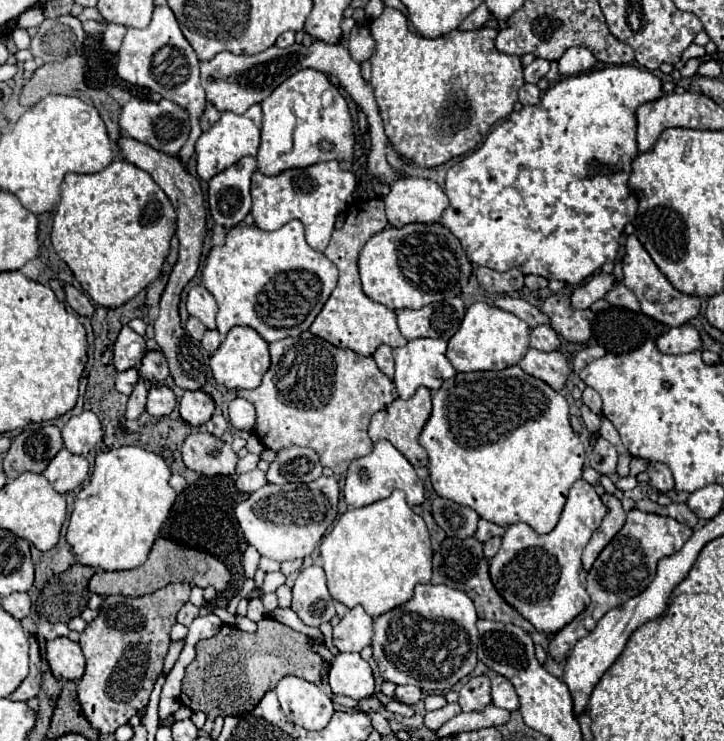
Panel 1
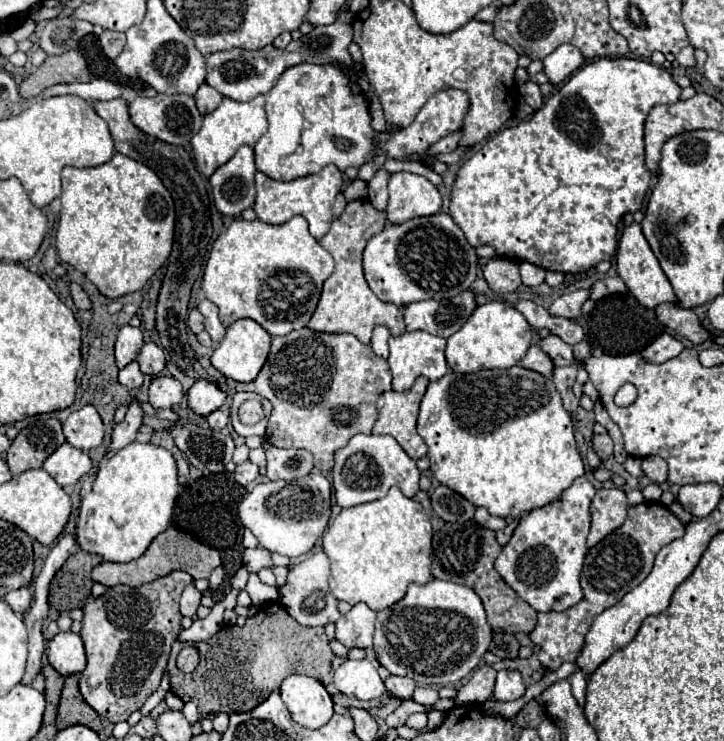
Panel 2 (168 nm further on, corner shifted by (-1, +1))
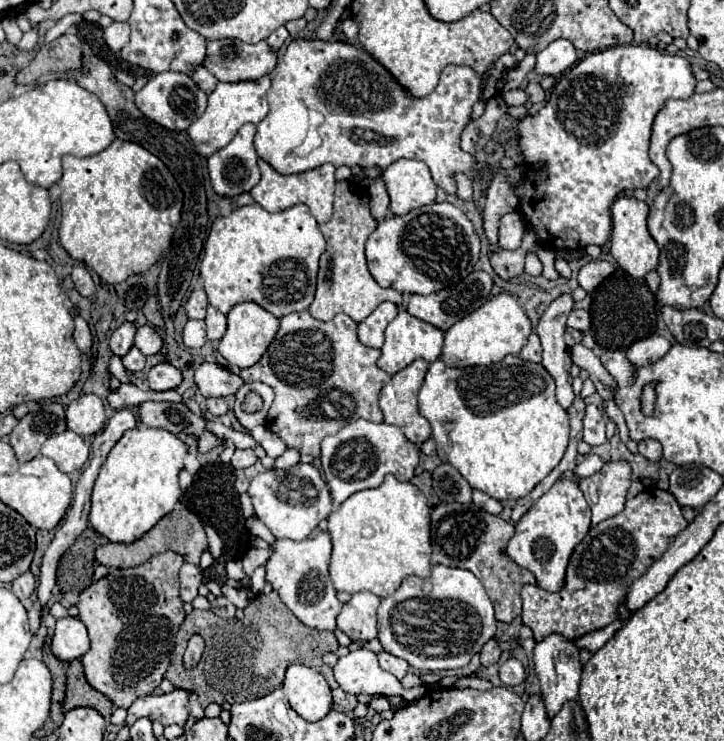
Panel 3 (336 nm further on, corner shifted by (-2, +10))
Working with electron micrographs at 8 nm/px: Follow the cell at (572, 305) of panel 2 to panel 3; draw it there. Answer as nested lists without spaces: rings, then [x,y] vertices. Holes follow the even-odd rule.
[[[569,293],[559,295],[543,313],[539,319],[539,325],[535,333],[541,339],[543,345],[543,367],[551,373],[551,377],[557,383],[557,401],[563,409],[571,405],[575,399],[573,389],[571,389],[571,359],[569,359],[569,347],[563,341],[565,335],[565,321],[573,309],[575,301]]]

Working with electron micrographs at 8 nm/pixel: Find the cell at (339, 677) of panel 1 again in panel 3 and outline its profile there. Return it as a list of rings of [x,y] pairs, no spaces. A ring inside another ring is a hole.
[[[365,647],[351,651],[345,657],[339,657],[337,665],[333,667],[333,673],[341,689],[353,695],[359,695],[359,693],[365,693],[365,695],[379,693],[385,697],[399,695],[407,703],[415,703],[427,693],[425,687],[405,689],[397,677],[381,669],[377,655]]]

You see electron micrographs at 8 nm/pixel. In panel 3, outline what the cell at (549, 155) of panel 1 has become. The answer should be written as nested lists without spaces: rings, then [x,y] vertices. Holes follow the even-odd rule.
[[[617,45],[617,47],[609,47],[603,51],[595,51],[589,53],[587,57],[583,57],[573,69],[569,69],[553,87],[551,91],[551,99],[545,103],[545,107],[537,113],[537,115],[527,115],[525,119],[521,119],[513,129],[505,131],[499,135],[499,145],[505,145],[507,141],[515,139],[517,141],[517,151],[523,157],[523,177],[519,183],[513,185],[513,193],[519,199],[519,213],[523,217],[523,223],[529,231],[535,233],[537,243],[543,245],[545,249],[557,251],[557,249],[579,249],[579,247],[587,247],[587,245],[599,245],[603,247],[607,243],[607,239],[611,237],[611,205],[615,201],[615,197],[627,189],[647,189],[649,183],[659,175],[659,169],[651,163],[647,151],[649,151],[649,137],[651,137],[651,127],[653,127],[653,119],[657,115],[657,111],[663,107],[663,103],[667,99],[689,99],[695,93],[695,77],[691,73],[691,65],[687,59],[679,57],[679,55],[663,55],[659,53],[655,47],[649,45]]]

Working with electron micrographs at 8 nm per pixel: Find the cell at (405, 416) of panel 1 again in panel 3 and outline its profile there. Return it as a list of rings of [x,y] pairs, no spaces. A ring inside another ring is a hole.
[[[421,359],[413,361],[409,367],[401,369],[399,373],[395,373],[393,379],[381,389],[381,395],[379,395],[379,405],[381,405],[381,411],[383,411],[383,421],[389,423],[389,425],[397,425],[403,431],[403,435],[411,443],[417,443],[417,445],[421,445],[423,441],[427,441],[431,437],[429,423],[417,411],[417,393],[419,393],[421,385],[423,385],[427,369],[429,369],[427,361],[421,361]]]

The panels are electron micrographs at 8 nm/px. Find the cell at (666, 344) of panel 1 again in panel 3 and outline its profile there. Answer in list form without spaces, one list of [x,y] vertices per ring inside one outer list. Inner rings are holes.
[[[655,335],[655,337],[647,337],[647,339],[633,343],[627,349],[627,357],[629,357],[629,361],[633,361],[635,365],[641,367],[641,365],[659,361],[669,349],[671,349],[669,339],[665,339],[663,335]]]

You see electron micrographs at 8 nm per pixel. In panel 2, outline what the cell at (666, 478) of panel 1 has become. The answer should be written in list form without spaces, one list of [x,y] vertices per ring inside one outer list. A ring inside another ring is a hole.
[[[646,456],[646,458],[642,458],[642,470],[656,484],[666,482],[666,478],[668,478],[668,464],[660,456]]]

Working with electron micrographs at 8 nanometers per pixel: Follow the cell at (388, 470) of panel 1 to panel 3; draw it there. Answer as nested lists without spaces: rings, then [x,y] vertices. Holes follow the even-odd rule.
[[[357,419],[345,425],[339,433],[323,439],[321,463],[327,485],[331,487],[333,503],[341,505],[347,497],[351,497],[357,491],[379,487],[387,473],[395,475],[399,481],[411,481],[419,463],[419,447],[413,445],[395,425]]]

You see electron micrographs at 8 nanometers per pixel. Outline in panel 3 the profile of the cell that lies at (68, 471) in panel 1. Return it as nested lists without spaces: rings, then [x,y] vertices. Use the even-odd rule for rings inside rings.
[[[67,429],[47,439],[41,447],[41,455],[53,459],[63,473],[73,473],[85,465],[89,457],[89,447],[81,435]]]

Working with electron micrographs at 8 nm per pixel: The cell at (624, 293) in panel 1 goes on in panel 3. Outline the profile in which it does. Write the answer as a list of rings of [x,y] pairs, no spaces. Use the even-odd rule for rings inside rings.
[[[591,261],[579,271],[579,285],[587,293],[593,293],[595,287],[599,287],[603,279],[607,279],[613,271],[615,271],[615,265],[609,261]]]

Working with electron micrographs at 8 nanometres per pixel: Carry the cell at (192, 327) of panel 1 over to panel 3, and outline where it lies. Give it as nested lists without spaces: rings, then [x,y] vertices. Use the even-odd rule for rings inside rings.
[[[197,289],[191,293],[187,305],[185,305],[185,311],[189,315],[189,319],[205,319],[205,309],[207,309],[207,295],[203,289]]]

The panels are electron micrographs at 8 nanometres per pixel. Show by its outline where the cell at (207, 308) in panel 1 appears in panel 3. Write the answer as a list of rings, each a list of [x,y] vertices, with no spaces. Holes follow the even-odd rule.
[[[213,305],[207,307],[207,339],[209,341],[219,341],[225,335],[225,327],[227,327],[227,317]]]

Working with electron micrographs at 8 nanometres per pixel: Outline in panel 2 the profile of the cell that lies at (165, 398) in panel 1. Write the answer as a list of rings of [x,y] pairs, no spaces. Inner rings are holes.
[[[154,376],[148,388],[148,400],[154,408],[172,408],[180,404],[184,398],[184,390],[180,380],[174,376]]]

